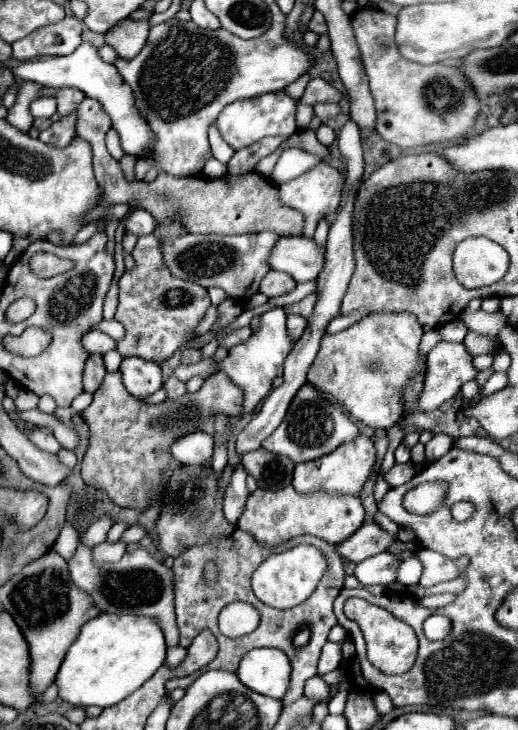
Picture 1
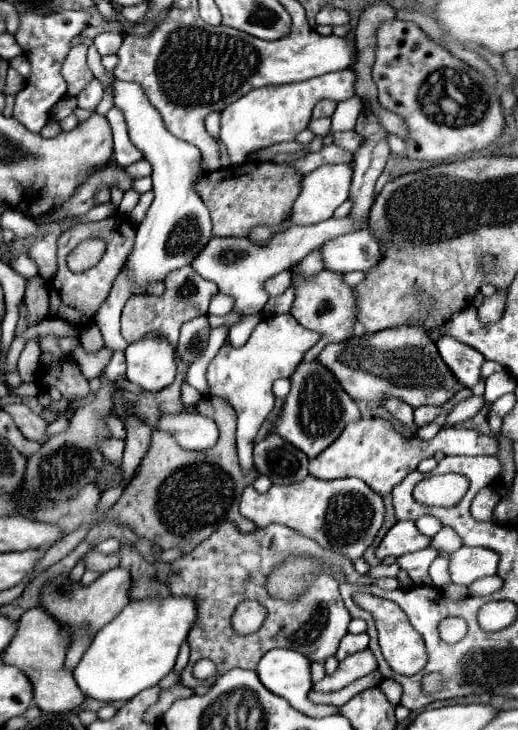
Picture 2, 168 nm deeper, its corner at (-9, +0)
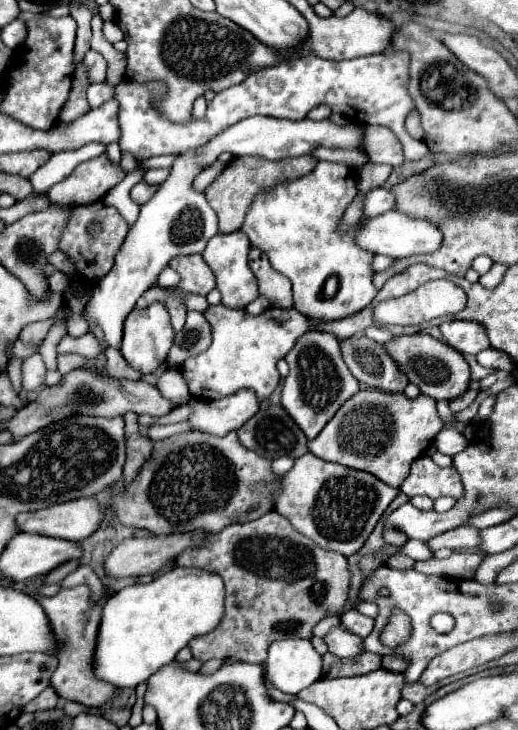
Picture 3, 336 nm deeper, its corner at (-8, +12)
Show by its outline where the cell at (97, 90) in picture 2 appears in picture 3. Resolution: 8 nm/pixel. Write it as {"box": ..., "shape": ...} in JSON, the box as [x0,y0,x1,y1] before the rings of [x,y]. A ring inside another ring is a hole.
{"box":[84,50,106,82],"shape":[[[90,50],[84,58],[86,66],[88,66],[88,76],[92,82],[104,82],[106,80],[106,60],[102,54],[98,54],[96,50]]]}

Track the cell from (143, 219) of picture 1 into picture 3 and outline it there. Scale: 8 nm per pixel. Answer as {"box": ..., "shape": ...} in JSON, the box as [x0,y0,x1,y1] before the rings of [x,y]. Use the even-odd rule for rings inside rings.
{"box":[144,168,170,184],"shape":[[[152,168],[146,172],[144,182],[148,184],[162,184],[170,176],[170,168]]]}

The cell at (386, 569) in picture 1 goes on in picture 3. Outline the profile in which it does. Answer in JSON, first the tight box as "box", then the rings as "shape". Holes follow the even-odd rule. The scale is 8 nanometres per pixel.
{"box":[428,526,480,550],"shape":[[[460,526],[454,530],[448,530],[440,536],[434,536],[432,540],[428,540],[430,550],[438,550],[438,548],[466,548],[466,550],[476,550],[480,546],[480,530],[474,526]]]}

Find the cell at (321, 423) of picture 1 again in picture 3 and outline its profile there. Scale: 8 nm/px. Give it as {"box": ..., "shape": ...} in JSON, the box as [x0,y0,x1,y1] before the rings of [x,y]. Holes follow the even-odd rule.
{"box":[282,332,360,440],"shape":[[[326,332],[302,334],[302,338],[286,354],[286,362],[290,366],[290,374],[284,378],[282,406],[304,430],[308,440],[312,440],[320,434],[320,430],[336,414],[336,410],[360,390],[358,380],[350,376],[350,370],[344,364],[338,340]]]}

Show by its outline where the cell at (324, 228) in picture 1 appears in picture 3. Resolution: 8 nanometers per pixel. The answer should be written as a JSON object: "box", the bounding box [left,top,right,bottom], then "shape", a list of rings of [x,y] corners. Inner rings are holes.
{"box":[358,162,392,190],"shape":[[[368,162],[358,170],[358,190],[370,190],[382,186],[392,172],[392,166],[388,164],[372,164]]]}

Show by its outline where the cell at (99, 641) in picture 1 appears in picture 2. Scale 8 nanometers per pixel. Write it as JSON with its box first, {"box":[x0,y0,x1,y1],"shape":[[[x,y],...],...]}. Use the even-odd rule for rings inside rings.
{"box":[73,596,195,702],"shape":[[[187,596],[129,602],[115,620],[97,632],[73,670],[77,686],[87,698],[101,702],[125,702],[141,690],[157,686],[173,670],[179,646],[189,634],[195,612],[195,602]]]}

